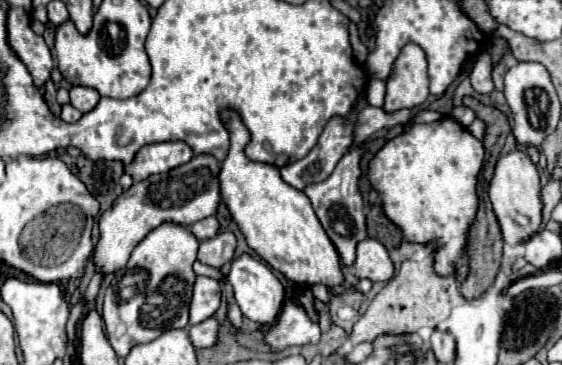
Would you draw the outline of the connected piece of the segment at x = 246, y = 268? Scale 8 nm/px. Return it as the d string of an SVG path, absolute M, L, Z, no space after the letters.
M243 253L241 257L237 257L233 263L231 263L231 271L229 271L229 283L233 285L233 293L235 293L235 301L241 309L241 313L251 319L251 321L257 321L261 325L273 325L283 309L283 301L285 301L285 289L281 285L281 281L273 275L273 271L253 259L251 255Z

